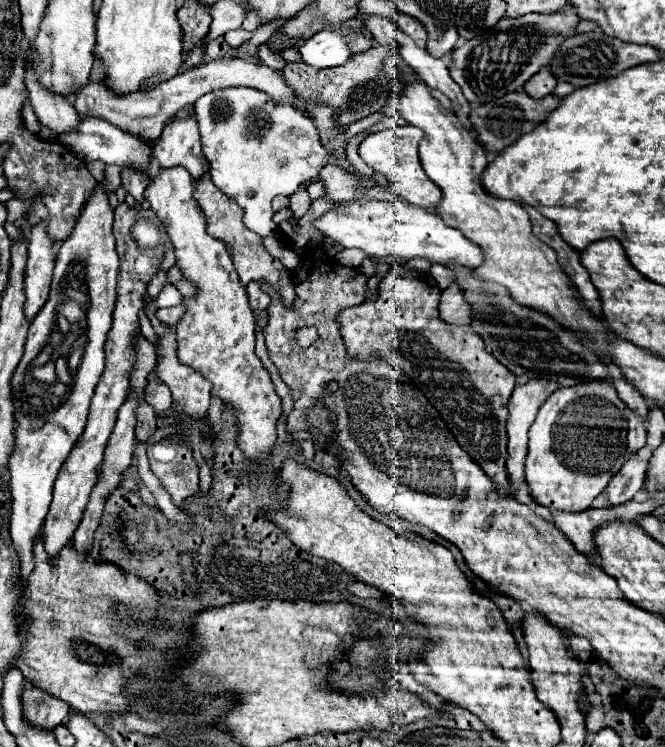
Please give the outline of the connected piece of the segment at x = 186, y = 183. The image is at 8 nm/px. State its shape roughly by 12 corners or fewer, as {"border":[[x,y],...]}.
{"border":[[184,168],[146,200],[184,280],[178,358],[236,412],[264,464],[282,404],[254,354],[254,314],[226,246],[206,234]]}

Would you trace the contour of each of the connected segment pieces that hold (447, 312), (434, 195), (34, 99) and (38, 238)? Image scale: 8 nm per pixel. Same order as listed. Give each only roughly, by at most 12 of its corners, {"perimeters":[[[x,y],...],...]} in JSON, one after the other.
{"perimeters":[[[456,284],[440,298],[440,318],[448,324],[468,324],[470,306]],[[420,128],[366,136],[358,154],[408,204],[442,192],[418,160]],[[26,66],[26,88],[42,126],[72,132],[72,98],[44,90]],[[46,226],[30,230],[24,270],[24,314],[48,300],[54,242]]]}

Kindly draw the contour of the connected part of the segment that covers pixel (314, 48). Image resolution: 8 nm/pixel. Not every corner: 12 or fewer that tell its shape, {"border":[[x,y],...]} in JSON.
{"border":[[322,30],[300,46],[320,70],[346,64],[352,52],[338,32]]}

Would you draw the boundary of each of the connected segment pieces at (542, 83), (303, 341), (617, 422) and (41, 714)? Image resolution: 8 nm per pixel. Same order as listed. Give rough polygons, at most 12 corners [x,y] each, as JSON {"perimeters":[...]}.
{"perimeters":[[[540,68],[524,92],[534,98],[548,96],[556,86],[546,68]],[[298,328],[298,344],[312,346],[318,332],[316,328]],[[608,380],[560,388],[530,428],[536,504],[582,512],[628,460]],[[36,686],[24,690],[28,724],[54,730],[70,714],[66,702]]]}

